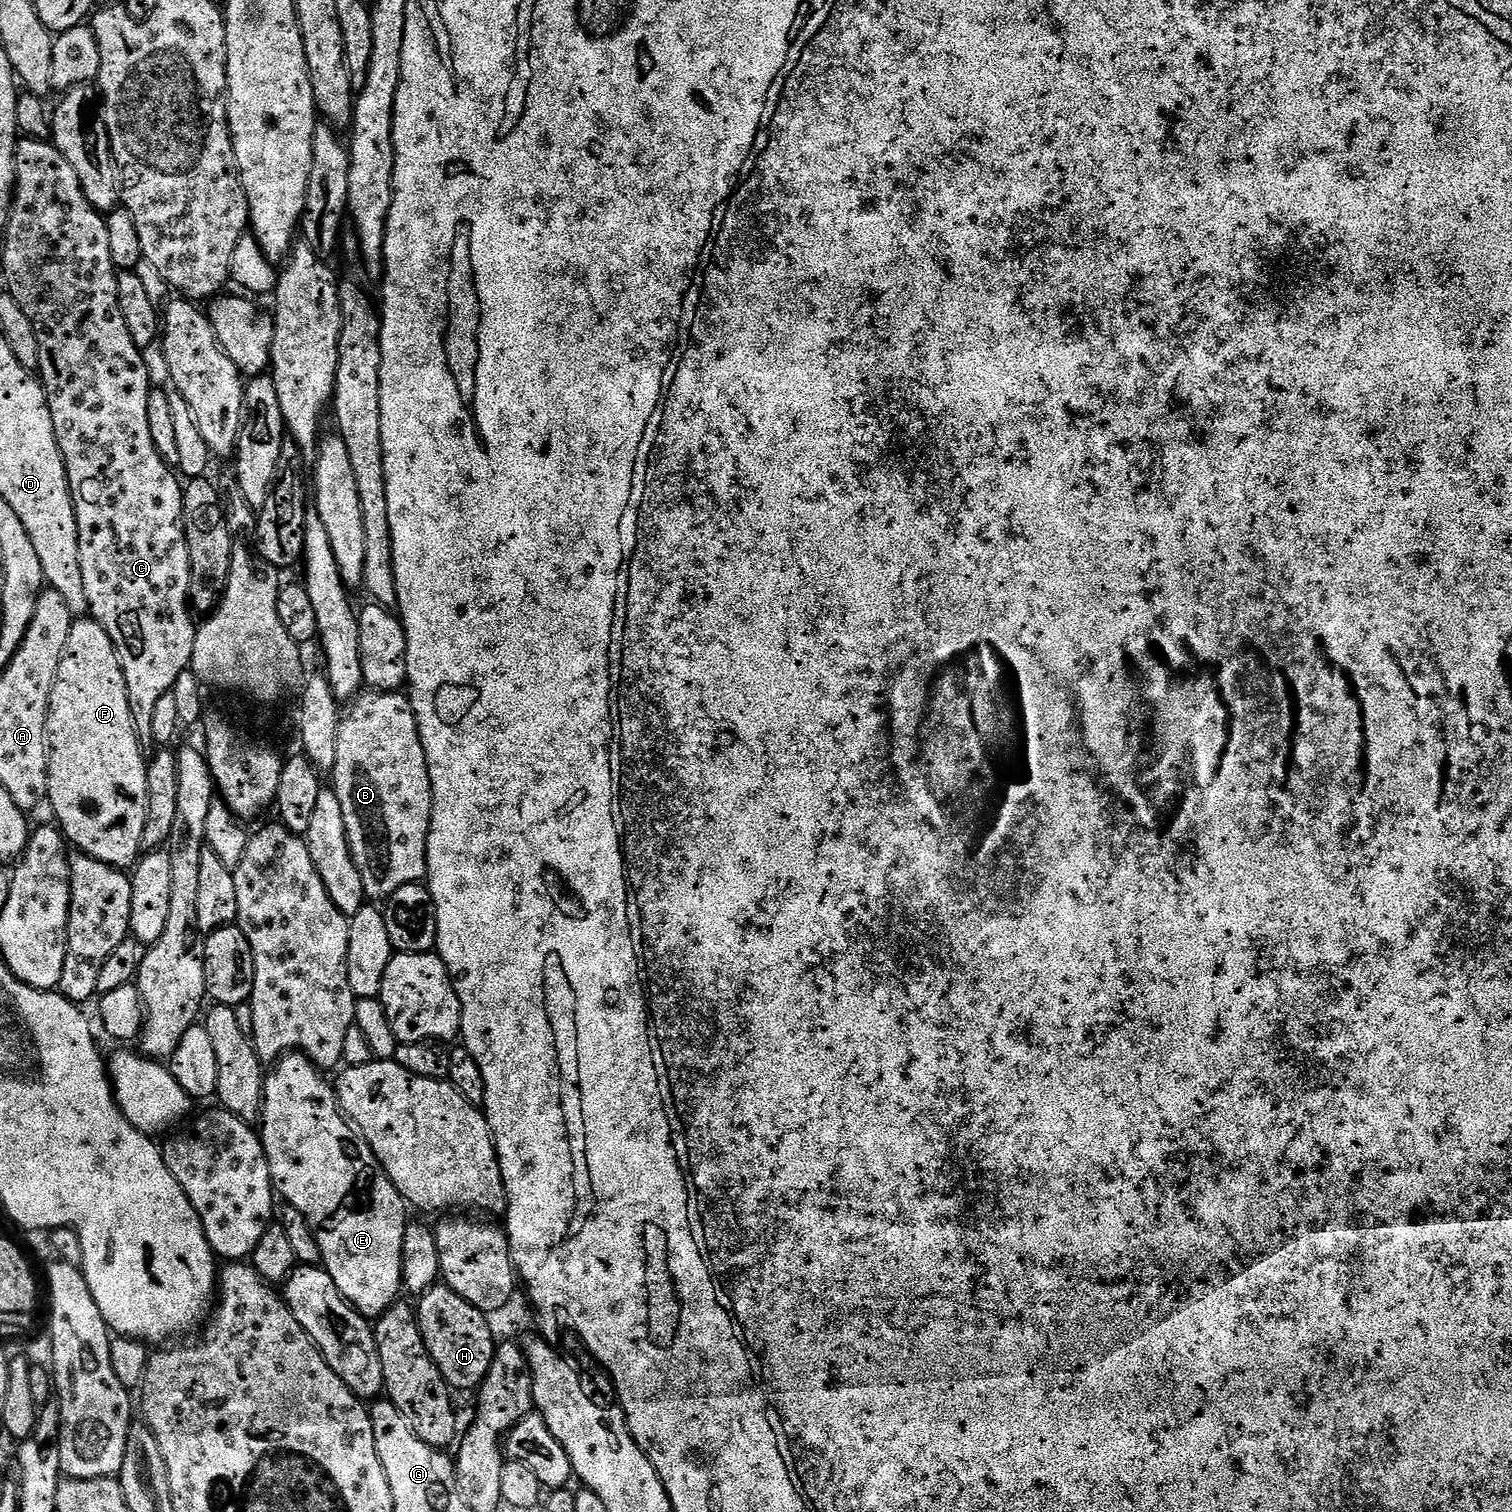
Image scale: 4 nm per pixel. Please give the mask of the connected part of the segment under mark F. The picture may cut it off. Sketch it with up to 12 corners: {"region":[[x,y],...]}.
{"region":[[72,621],[48,794],[75,851],[144,848],[148,760],[120,654]]}

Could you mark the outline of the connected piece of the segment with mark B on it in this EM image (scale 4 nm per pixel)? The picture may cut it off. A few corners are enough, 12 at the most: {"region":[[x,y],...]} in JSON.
{"region":[[368,690],[330,773],[365,897],[428,875],[412,701]]}

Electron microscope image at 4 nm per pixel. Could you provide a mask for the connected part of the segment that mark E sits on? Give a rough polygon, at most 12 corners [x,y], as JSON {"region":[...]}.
{"region":[[307,1056],[267,1073],[272,1187],[361,1316],[402,1296],[406,1201]]}

